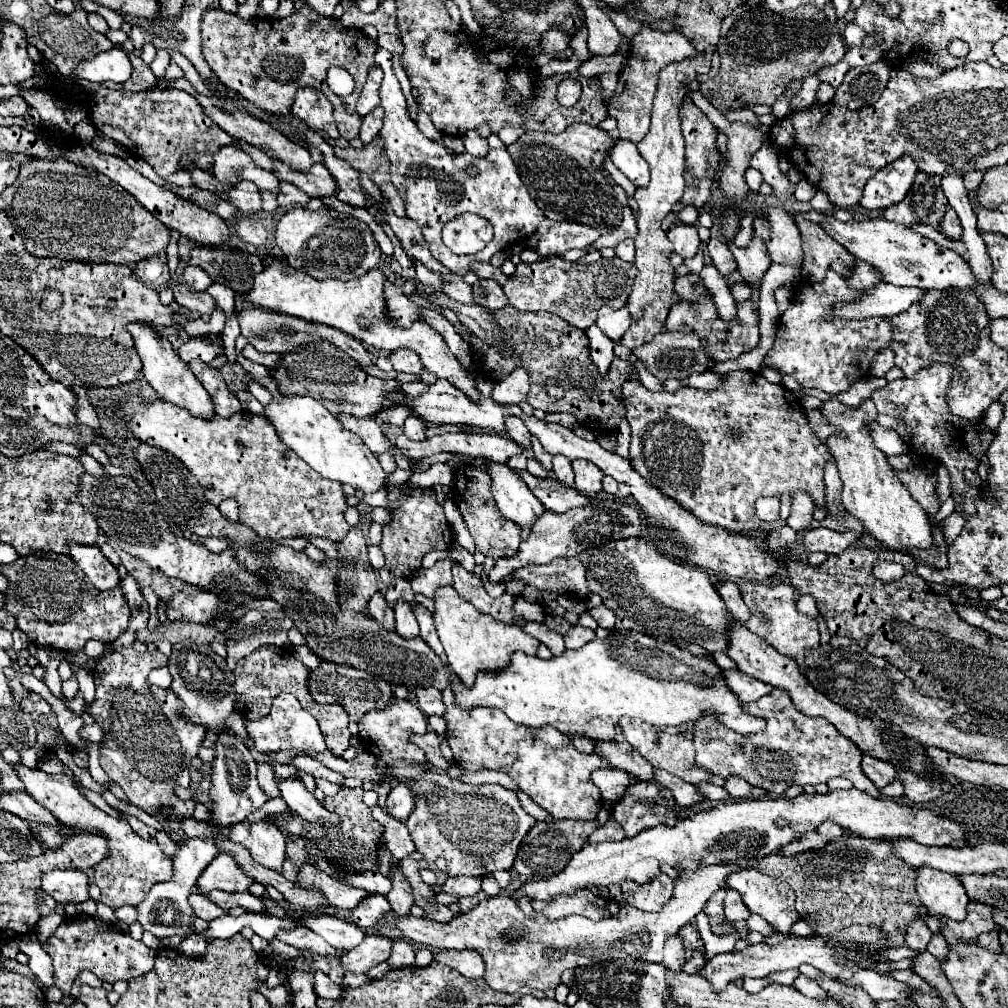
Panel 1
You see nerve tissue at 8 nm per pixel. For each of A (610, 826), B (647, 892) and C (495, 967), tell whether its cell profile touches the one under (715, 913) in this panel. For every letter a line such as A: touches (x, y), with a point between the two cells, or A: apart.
A: apart
B: apart
C: touches (711, 895)

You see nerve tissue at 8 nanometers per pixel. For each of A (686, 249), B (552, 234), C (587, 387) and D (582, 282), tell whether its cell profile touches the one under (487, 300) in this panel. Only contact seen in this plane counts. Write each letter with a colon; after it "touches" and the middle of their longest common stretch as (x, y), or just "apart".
A: apart
B: apart
C: touches (500, 308)
D: touches (504, 293)

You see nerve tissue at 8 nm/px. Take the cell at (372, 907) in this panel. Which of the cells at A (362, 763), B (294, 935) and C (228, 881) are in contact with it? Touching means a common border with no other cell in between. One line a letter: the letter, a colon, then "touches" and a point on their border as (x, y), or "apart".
A: apart
B: apart
C: apart

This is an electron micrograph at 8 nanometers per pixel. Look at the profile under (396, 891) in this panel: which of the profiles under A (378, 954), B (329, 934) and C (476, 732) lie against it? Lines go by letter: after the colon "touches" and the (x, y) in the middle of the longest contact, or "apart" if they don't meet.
A: apart
B: apart
C: apart

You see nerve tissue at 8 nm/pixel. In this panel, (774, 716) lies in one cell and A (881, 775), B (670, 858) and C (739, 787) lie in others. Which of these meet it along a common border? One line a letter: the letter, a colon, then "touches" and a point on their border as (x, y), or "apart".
A: touches (866, 774)
B: touches (866, 793)
C: touches (748, 783)

